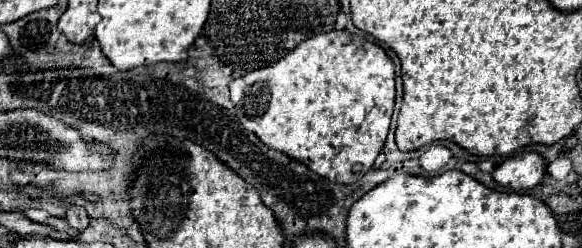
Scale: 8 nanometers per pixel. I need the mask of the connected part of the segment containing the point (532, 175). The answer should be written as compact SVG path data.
M521 152L503 160L493 170L493 180L511 190L527 190L537 186L545 176L545 160L535 152Z

